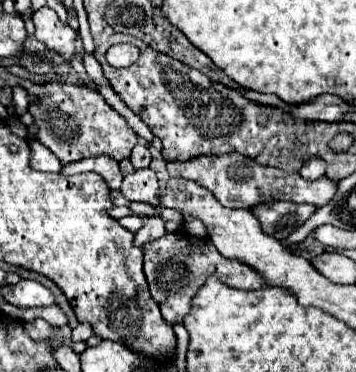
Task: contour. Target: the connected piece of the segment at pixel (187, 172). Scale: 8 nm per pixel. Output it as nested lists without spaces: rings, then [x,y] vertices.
[[[229,152],[221,156],[197,156],[187,162],[169,162],[167,170],[169,176],[181,176],[185,180],[201,184],[227,208],[253,208],[257,202],[267,202],[267,200],[291,200],[291,202],[309,202],[315,206],[325,206],[337,194],[337,184],[339,184],[325,176],[307,182],[299,174],[285,174],[279,168],[259,166],[237,152]]]

